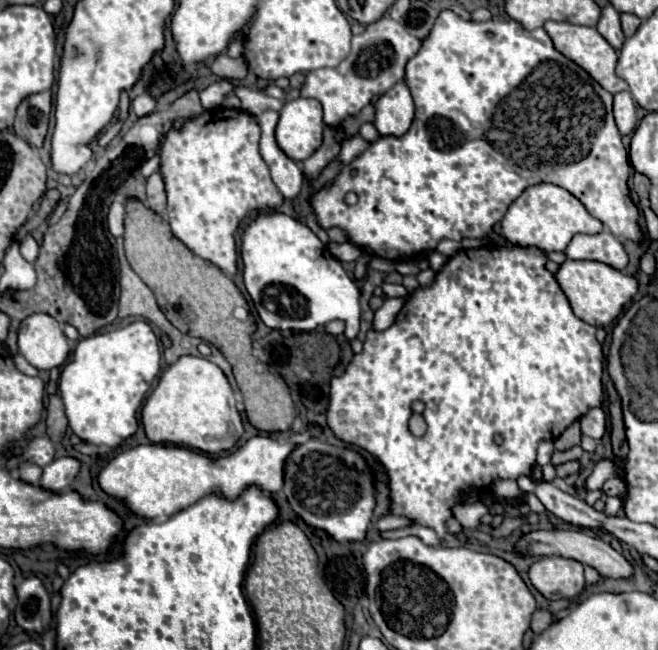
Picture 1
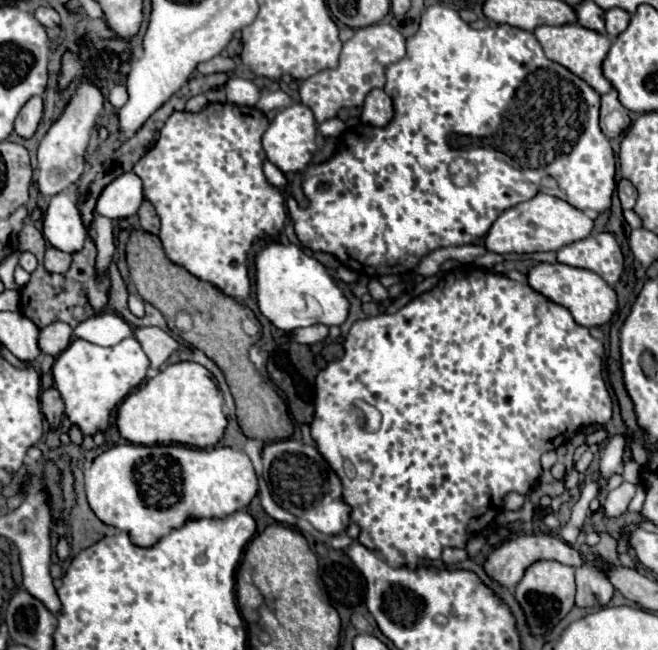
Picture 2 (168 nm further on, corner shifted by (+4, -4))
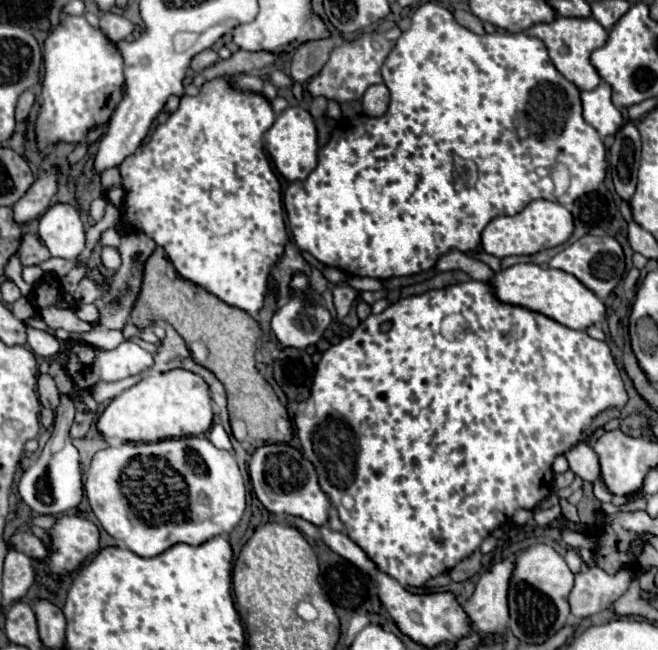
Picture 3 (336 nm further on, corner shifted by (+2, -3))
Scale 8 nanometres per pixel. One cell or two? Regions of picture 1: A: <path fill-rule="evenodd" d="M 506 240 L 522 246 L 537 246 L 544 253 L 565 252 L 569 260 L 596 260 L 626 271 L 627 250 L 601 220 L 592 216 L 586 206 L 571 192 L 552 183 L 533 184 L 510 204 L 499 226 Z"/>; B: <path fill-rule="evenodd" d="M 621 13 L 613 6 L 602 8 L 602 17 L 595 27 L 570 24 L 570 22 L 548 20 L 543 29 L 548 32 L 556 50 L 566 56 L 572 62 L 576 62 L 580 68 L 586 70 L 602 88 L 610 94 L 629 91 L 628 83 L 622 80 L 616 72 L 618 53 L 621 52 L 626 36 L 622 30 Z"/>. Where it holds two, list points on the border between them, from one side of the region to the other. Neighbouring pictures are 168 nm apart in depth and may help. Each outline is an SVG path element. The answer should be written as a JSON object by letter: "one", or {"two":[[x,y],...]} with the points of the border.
{"A":{"two":[[605,230],[590,234],[577,233],[569,241],[565,251]]},"B":{"two":[[595,26],[595,29],[617,53]]}}

